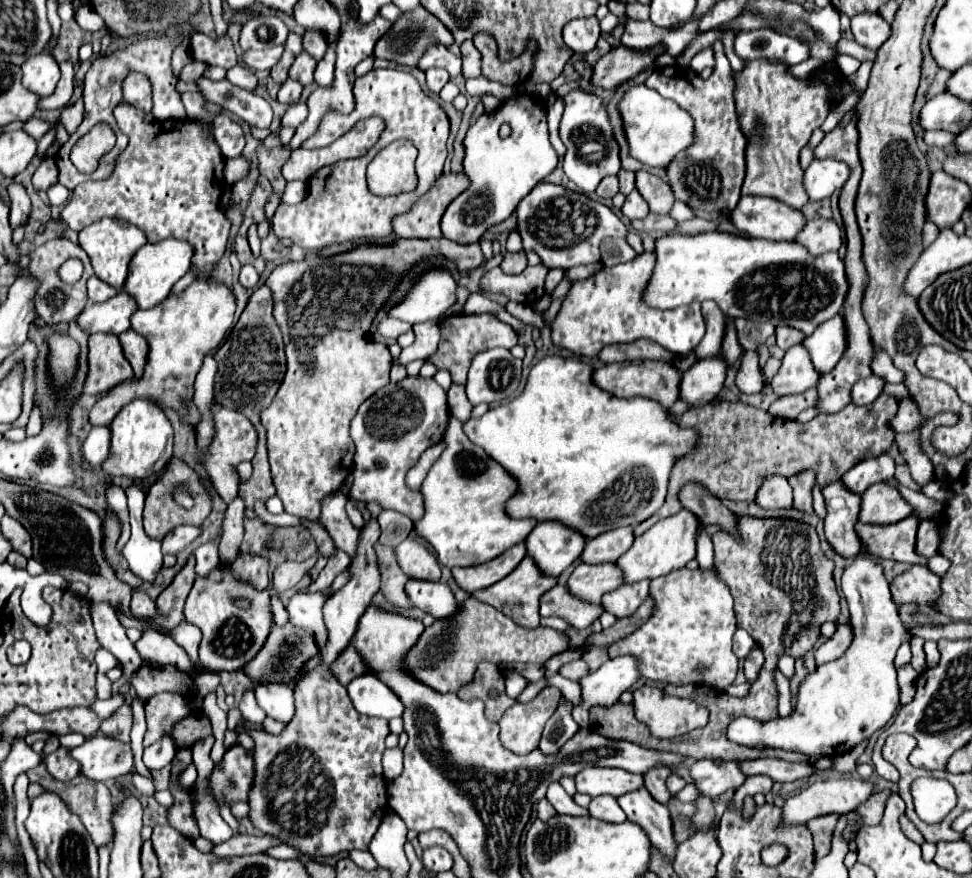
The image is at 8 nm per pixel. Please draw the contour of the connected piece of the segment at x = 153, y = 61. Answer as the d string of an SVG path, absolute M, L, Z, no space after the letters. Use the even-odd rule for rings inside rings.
M180 26L174 36L170 36L170 34L162 34L162 36L140 36L136 42L132 42L132 44L128 44L128 46L124 46L124 48L118 48L118 50L114 50L110 56L102 56L102 58L98 58L98 60L92 62L90 70L86 72L86 80L84 80L84 120L82 120L82 124L78 126L78 130L76 130L74 134L70 134L70 140L68 140L66 144L62 144L62 148L60 148L58 154L56 154L56 164L58 164L58 170L60 170L60 174L58 174L58 182L60 182L60 184L64 184L68 190L74 190L74 188L76 188L80 182L84 182L84 180L102 180L102 178L108 178L108 174L112 172L114 160L116 160L118 154L128 146L128 144L126 144L128 138L116 128L116 122L114 122L114 116L112 116L114 106L122 100L122 86L120 86L120 84L122 84L122 80L124 80L124 76L126 76L128 70L144 72L144 74L150 78L150 82L152 82L152 92L154 92L154 118L156 118L158 122L168 122L168 120L186 118L184 104L182 104L182 100L180 100L180 94L176 92L178 76L176 76L174 70L172 70L172 52L174 52L180 44L184 44L194 32L196 32L196 30L192 30L192 28L186 30L186 26ZM98 122L106 122L106 124L114 130L114 134L116 134L118 140L116 140L116 146L114 146L108 154L102 156L98 170L96 170L94 174L86 176L86 174L82 174L82 172L78 172L78 168L72 164L72 160L70 160L70 150L72 150L72 146L74 146L86 132L90 132Z

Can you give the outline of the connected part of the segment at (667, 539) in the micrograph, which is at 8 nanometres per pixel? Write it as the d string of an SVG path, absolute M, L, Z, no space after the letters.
M680 510L678 514L656 522L650 530L646 530L642 536L638 536L634 540L634 544L630 546L630 550L626 554L622 554L618 558L616 566L622 570L624 584L654 580L658 576L666 576L674 570L684 568L696 556L696 542L694 542L696 528L698 528L698 520L688 510Z

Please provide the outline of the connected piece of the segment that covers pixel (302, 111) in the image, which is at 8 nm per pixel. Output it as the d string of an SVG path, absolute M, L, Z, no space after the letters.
M298 102L289 107L288 112L284 114L281 120L282 127L297 128L298 124L302 124L308 116L308 108L306 103Z

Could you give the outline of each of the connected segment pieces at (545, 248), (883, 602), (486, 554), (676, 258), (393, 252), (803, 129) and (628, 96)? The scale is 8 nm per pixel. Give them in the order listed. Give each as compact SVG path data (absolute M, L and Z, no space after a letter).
M540 182L516 208L518 232L524 250L534 250L546 268L568 270L580 264L600 262L598 246L606 236L626 236L622 220L604 204L590 200L584 194L572 192L564 186Z
M860 550L860 556L842 574L842 592L850 606L854 640L848 650L824 666L816 666L798 686L796 706L790 716L772 722L739 716L728 726L728 738L744 746L780 748L806 756L840 756L882 730L900 704L900 684L894 656L904 640L910 640L908 626L896 612L882 566Z
M454 414L448 418L444 442L446 450L432 464L422 482L424 516L414 522L414 532L436 550L440 564L446 568L478 566L522 542L536 522L512 520L506 516L504 504L516 492L514 478L464 436L462 422L456 420Z
M702 232L702 236L662 236L656 238L656 266L644 288L642 300L650 308L678 308L690 302L714 300L726 316L748 318L756 322L772 322L774 326L792 326L806 336L814 332L818 324L834 318L842 310L848 282L844 276L844 264L838 252L826 252L812 258L800 244L794 242L770 242L744 238L724 232Z
M396 238L384 246L354 246L348 252L340 252L328 258L314 256L298 262L282 262L268 276L266 284L274 296L274 318L284 336L286 348L286 376L272 400L272 404L262 410L260 420L266 428L266 448L268 462L272 468L272 480L276 486L276 494L284 504L284 510L294 516L304 516L310 520L318 520L320 516L320 500L332 492L336 492L346 476L352 472L352 456L354 444L348 434L348 426L358 406L370 398L376 390L386 386L390 372L390 352L386 344L370 342L368 330L374 318L374 312L386 302L390 292L394 290L402 272L406 272L412 264L422 260L422 256L444 254L454 258L456 268L460 272L478 268L484 262L484 254L480 244L456 244L446 238L426 238L426 240L406 240Z
M748 60L746 68L734 76L738 92L734 92L740 128L748 140L746 146L746 178L742 194L770 196L800 210L808 196L802 186L800 150L808 144L814 128L822 126L830 112L828 86L820 80L800 80L788 72L788 64L780 60Z
M644 84L628 88L628 92L624 94L624 98L618 104L618 112L622 118L630 156L646 166L666 168L668 162L680 150L688 148L694 140L692 116L686 110L682 110L676 102L662 98L658 92L646 88Z

